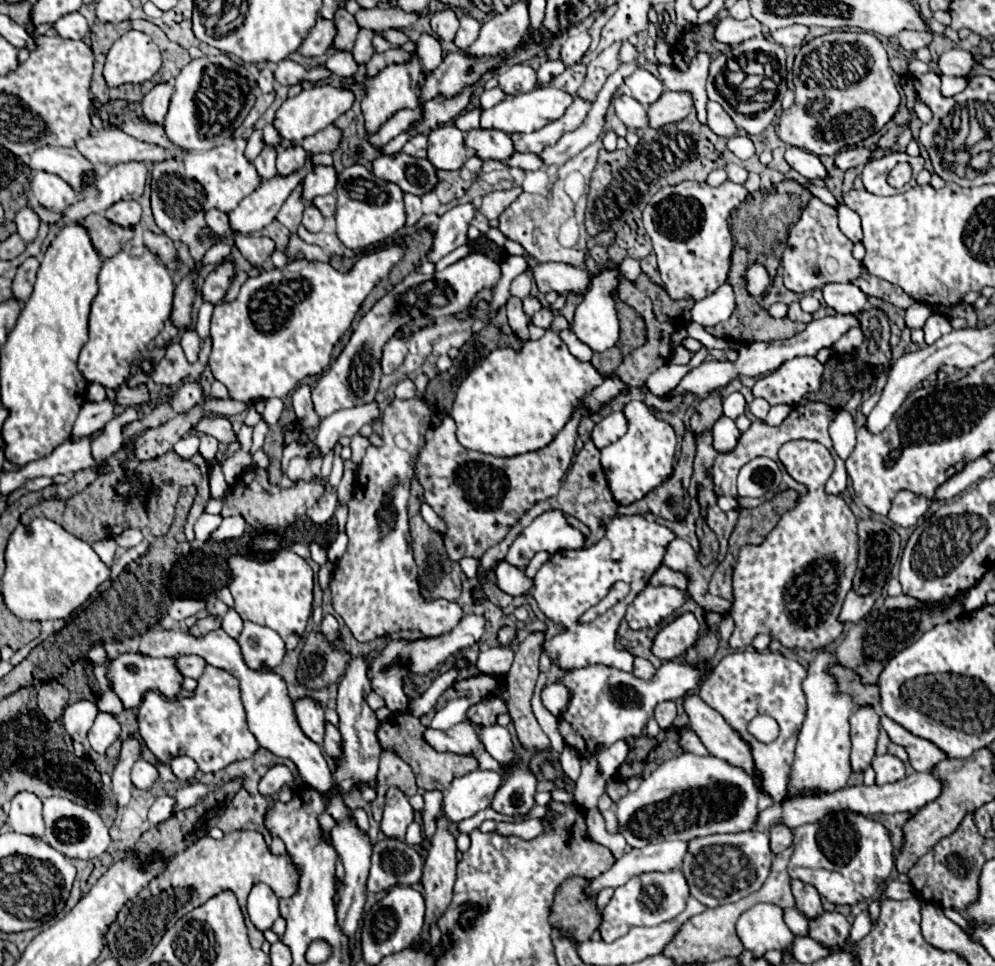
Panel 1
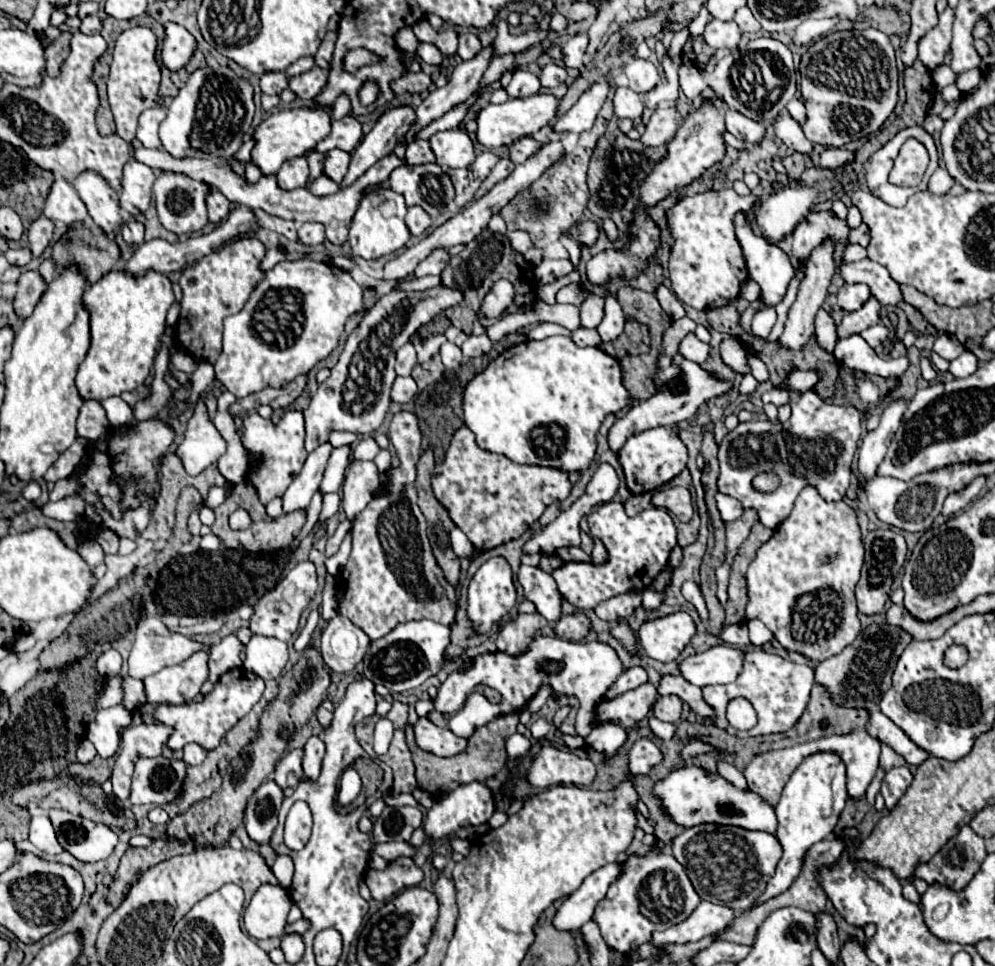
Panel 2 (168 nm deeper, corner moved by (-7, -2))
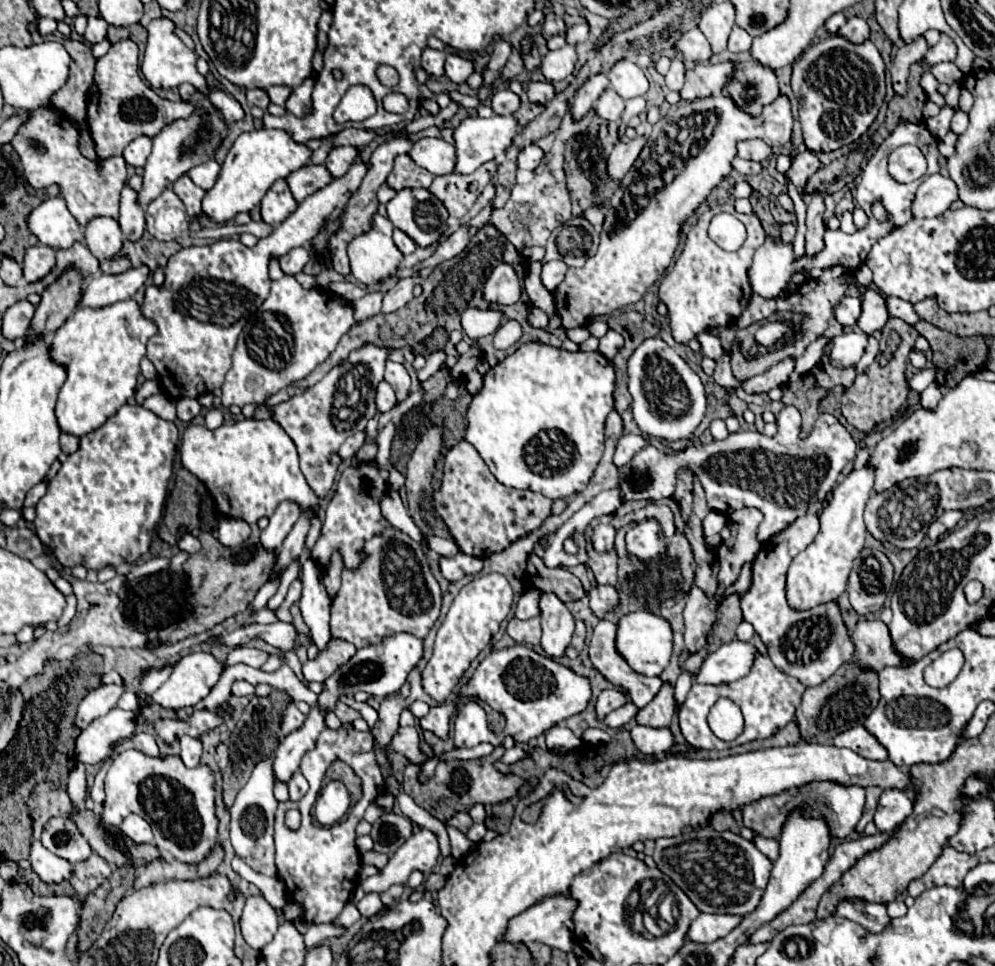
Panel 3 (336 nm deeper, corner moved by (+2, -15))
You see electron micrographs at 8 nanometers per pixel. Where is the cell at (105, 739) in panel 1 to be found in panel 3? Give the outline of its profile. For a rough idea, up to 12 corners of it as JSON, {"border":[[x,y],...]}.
{"border":[[114,707],[76,739],[76,759],[104,761],[136,729],[132,711]]}

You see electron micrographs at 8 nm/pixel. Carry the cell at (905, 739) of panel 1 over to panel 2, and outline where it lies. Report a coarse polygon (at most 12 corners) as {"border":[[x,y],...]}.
{"border":[[881,710],[871,712],[867,732],[889,744],[907,764],[931,754],[919,748]]}

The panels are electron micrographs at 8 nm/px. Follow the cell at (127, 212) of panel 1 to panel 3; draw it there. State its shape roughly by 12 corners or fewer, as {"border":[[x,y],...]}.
{"border":[[126,257],[101,262],[100,269],[118,275],[130,269]]}

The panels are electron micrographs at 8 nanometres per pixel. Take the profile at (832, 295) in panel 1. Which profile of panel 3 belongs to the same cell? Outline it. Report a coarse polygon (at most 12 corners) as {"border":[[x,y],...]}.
{"border":[[844,297],[836,305],[840,325],[854,325],[860,317],[860,299]]}

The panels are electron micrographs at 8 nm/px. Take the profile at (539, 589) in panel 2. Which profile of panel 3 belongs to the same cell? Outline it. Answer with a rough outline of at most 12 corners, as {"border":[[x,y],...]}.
{"border":[[550,593],[540,597],[542,649],[564,657],[574,617]]}

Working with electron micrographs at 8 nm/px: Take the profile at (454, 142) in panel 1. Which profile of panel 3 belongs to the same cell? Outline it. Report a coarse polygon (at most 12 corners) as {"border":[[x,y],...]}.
{"border":[[440,137],[414,141],[410,157],[432,175],[454,171],[454,147]]}

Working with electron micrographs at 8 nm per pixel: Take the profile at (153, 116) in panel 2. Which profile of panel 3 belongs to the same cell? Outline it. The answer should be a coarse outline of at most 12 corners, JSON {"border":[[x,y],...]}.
{"border":[[148,137],[134,139],[124,149],[124,161],[144,167],[152,149]]}

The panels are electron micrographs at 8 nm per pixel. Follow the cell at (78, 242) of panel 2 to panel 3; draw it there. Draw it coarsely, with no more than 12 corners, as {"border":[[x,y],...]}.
{"border":[[66,271],[42,293],[32,337],[50,337],[78,307],[82,275]]}

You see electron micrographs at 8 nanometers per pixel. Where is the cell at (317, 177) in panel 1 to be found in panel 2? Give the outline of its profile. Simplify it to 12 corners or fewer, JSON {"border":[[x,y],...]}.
{"border":[[343,150],[325,154],[323,174],[341,184],[347,174],[349,154]]}

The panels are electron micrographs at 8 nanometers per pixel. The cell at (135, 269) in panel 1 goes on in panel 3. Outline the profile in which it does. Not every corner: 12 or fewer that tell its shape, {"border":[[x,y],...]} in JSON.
{"border":[[132,299],[54,333],[62,433],[100,429],[136,393],[158,329]]}

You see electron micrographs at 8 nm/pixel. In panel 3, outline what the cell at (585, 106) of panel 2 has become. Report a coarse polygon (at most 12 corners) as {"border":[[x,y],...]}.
{"border":[[604,73],[592,75],[574,95],[574,117],[584,117],[610,85]]}

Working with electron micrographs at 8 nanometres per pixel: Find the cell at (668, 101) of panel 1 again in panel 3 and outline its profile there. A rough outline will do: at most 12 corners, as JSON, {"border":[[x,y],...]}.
{"border":[[634,137],[616,143],[606,161],[606,173],[620,181],[630,171],[646,141]]}

